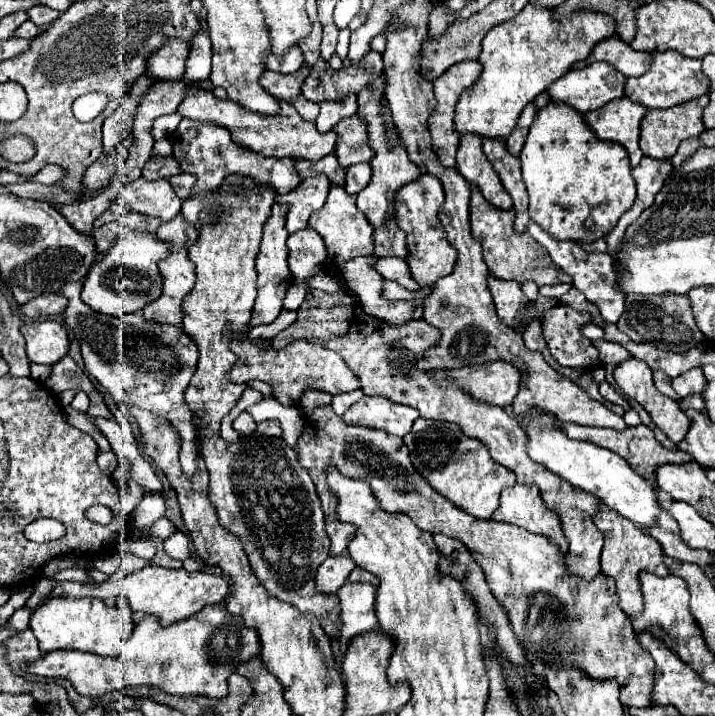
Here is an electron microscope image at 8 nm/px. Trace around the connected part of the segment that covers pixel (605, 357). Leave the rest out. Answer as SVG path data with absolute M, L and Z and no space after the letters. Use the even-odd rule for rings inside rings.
M597 340L593 342L599 350L599 358L601 362L605 362L605 370L607 370L607 376L613 374L613 368L617 368L617 364L621 360L627 360L631 358L631 354L621 346L621 344L615 344L615 342L607 342L607 340ZM611 364L611 366L609 366Z

